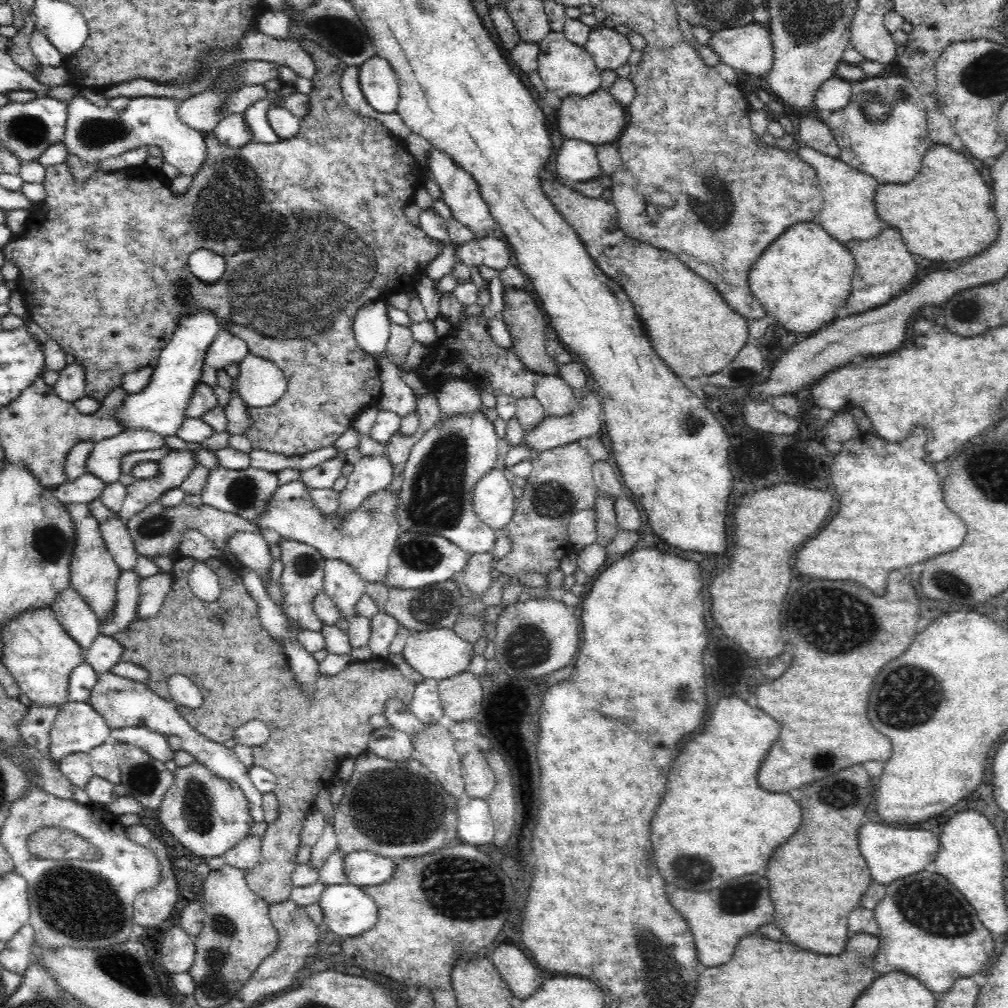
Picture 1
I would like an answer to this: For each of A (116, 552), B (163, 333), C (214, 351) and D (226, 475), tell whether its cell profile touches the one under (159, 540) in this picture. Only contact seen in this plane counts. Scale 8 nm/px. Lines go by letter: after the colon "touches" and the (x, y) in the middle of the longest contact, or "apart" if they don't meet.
A: touches (131, 540)
B: apart
C: apart
D: touches (232, 512)

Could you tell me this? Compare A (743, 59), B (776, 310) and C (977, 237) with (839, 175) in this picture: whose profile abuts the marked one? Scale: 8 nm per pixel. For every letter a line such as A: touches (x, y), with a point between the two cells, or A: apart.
A: apart
B: touches (827, 232)
C: touches (875, 208)

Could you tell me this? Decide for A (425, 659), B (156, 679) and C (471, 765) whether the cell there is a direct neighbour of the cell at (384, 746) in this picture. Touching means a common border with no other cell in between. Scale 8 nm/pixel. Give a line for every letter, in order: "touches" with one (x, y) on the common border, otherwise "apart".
A: apart
B: touches (369, 739)
C: apart

